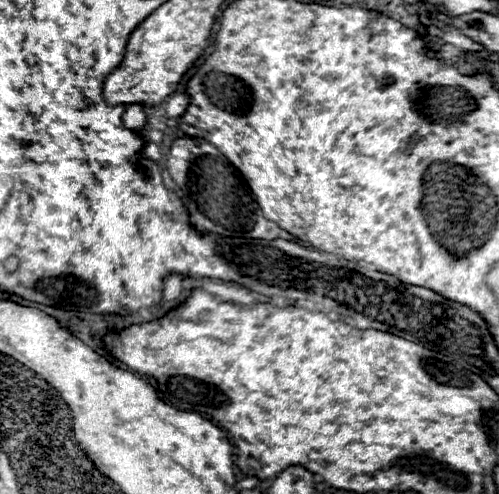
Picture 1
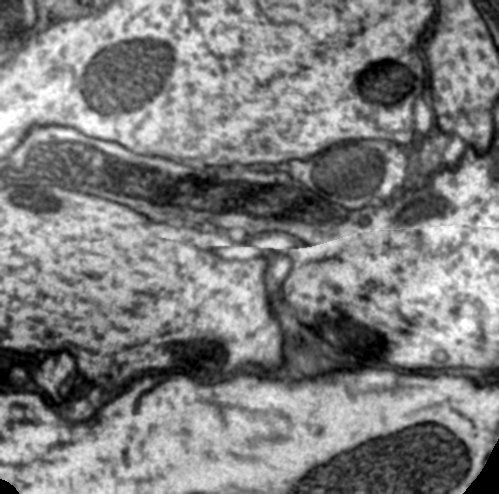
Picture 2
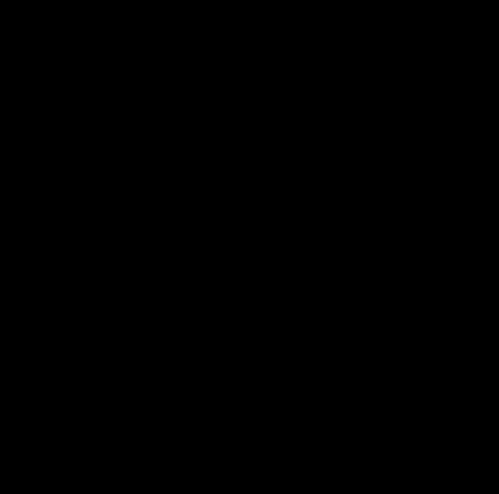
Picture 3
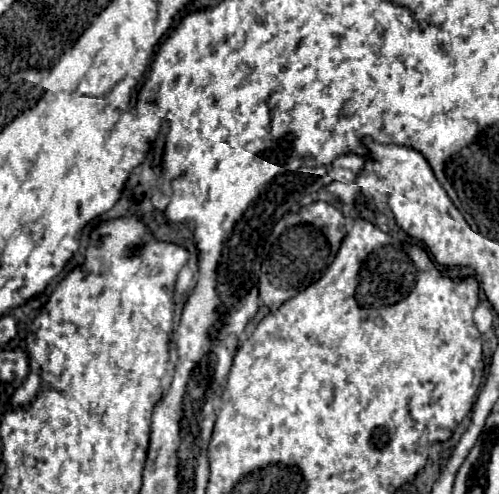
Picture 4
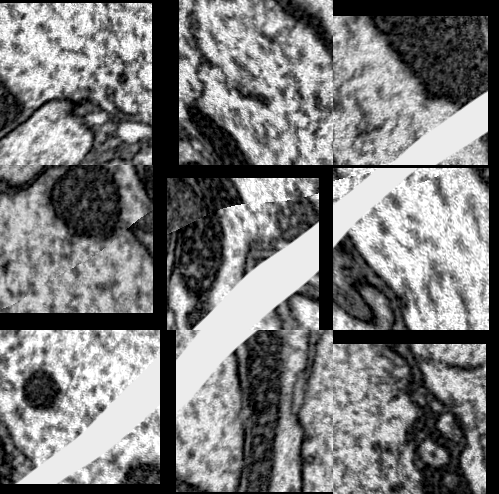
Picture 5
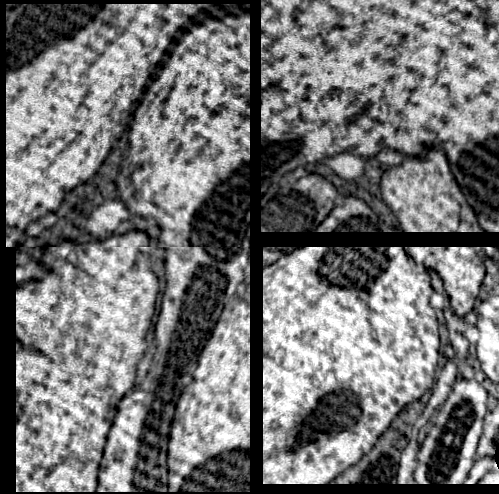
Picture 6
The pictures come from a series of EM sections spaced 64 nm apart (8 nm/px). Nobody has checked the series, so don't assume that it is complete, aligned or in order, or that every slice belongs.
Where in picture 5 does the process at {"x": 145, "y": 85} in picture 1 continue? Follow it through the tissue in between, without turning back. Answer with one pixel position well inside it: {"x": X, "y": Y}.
{"x": 47, "y": 143}

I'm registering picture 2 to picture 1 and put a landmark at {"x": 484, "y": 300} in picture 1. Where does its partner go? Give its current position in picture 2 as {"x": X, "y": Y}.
{"x": 58, "y": 122}

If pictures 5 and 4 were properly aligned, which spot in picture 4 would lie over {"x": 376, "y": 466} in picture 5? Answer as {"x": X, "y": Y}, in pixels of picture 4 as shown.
{"x": 61, "y": 405}

